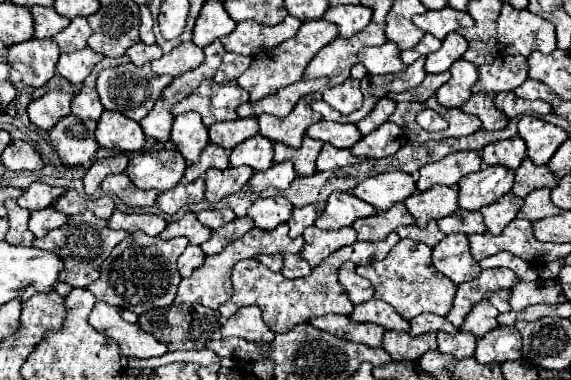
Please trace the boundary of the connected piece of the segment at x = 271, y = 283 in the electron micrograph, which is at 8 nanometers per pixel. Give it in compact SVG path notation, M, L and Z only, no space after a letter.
M396 232L388 234L388 238L378 240L378 242L360 242L360 240L356 240L354 244L340 248L334 254L330 254L326 260L322 260L320 266L312 268L312 274L310 276L296 278L296 280L288 280L282 274L272 272L270 268L266 268L264 264L256 262L254 258L240 260L232 268L234 294L218 310L220 310L220 314L224 318L230 318L232 314L238 312L238 308L256 304L256 306L262 308L264 322L266 322L266 326L274 334L292 330L294 326L304 324L304 322L310 322L310 318L324 316L324 314L344 314L344 316L348 316L354 310L354 304L348 300L348 294L344 292L344 288L338 284L338 270L340 270L340 266L344 262L348 262L348 260L352 260L354 264L370 264L370 262L382 260L396 246L398 240L400 238L398 238Z

